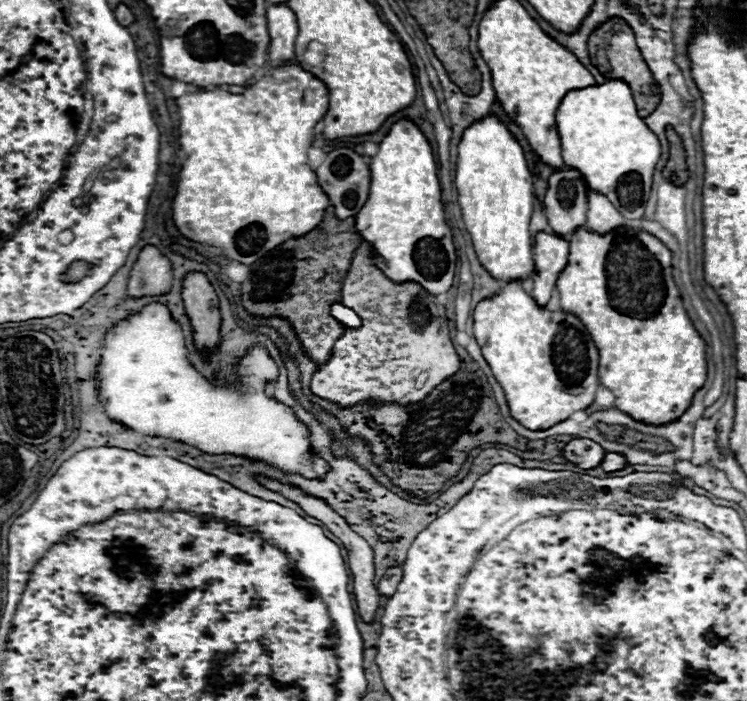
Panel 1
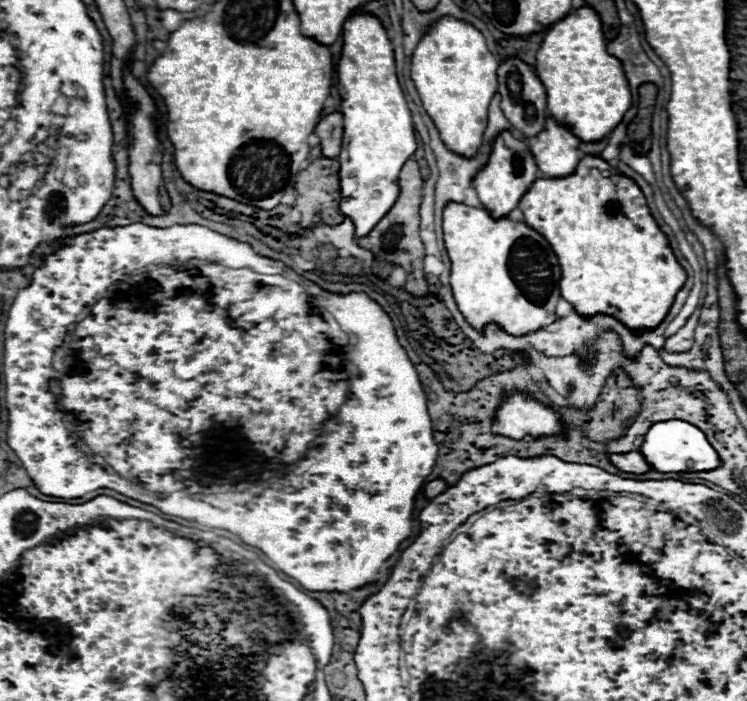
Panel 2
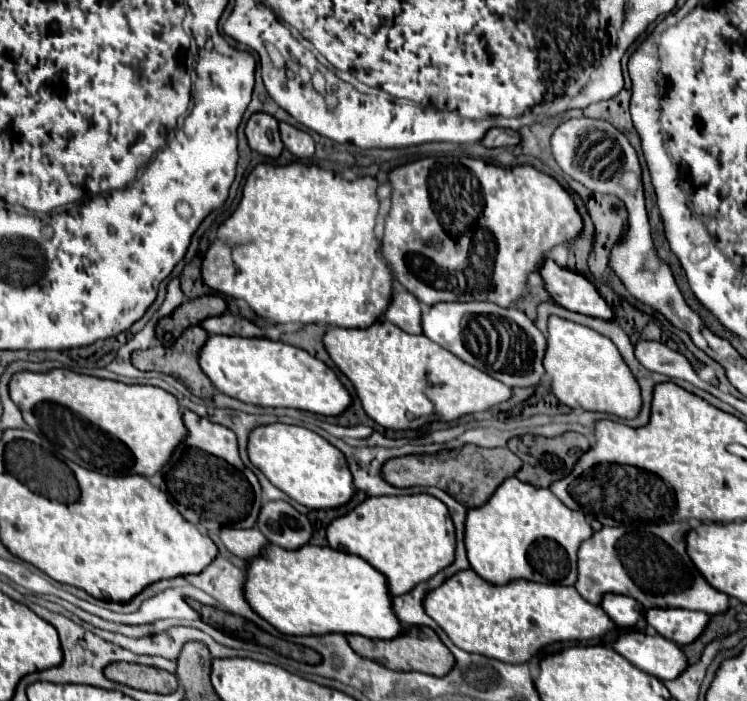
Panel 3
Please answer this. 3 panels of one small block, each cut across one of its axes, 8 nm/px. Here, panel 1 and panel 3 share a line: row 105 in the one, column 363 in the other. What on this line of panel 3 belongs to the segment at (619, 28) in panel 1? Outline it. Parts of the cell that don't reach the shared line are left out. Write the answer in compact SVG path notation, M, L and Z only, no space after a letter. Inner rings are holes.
M406 626L404 632L392 640L370 640L358 634L348 634L346 638L358 656L374 660L390 670L418 670L432 676L444 676L454 664L448 648L440 642L436 632L432 632L432 628L428 626Z

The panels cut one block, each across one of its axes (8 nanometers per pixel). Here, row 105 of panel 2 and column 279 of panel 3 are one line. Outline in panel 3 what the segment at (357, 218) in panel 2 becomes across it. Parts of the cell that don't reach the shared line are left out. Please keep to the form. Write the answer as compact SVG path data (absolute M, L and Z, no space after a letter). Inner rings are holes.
M210 336L200 350L198 362L218 392L248 404L298 408L322 416L336 416L350 406L350 394L336 374L322 360L286 342L274 342L268 338Z

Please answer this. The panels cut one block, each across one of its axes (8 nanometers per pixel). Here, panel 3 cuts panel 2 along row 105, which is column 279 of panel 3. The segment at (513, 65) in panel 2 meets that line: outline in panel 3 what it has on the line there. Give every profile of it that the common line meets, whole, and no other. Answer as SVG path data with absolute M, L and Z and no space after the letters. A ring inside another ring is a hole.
M266 502L260 508L256 528L276 546L296 550L312 536L312 526L304 514L288 502Z

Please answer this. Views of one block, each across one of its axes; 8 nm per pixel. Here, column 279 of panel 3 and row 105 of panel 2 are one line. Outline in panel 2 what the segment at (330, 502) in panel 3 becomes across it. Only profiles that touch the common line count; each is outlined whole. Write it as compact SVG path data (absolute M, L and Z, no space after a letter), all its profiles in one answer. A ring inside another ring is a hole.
M454 16L438 18L414 48L410 60L410 78L422 98L424 110L436 122L436 126L440 126L440 138L444 138L444 142L448 142L448 146L452 146L452 150L460 154L472 156L482 144L482 134L488 118L488 104L496 94L496 86L498 86L496 68L498 68L498 60L486 48L486 40L482 32L472 24L458 20Z

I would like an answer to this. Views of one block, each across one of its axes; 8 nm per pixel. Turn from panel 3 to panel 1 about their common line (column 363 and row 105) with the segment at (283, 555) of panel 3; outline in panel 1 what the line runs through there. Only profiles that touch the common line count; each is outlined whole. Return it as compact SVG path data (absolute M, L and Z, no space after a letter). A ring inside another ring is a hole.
M608 80L566 92L556 110L556 130L564 164L576 166L588 186L604 194L624 218L642 218L660 142L638 116L630 88L622 80Z

